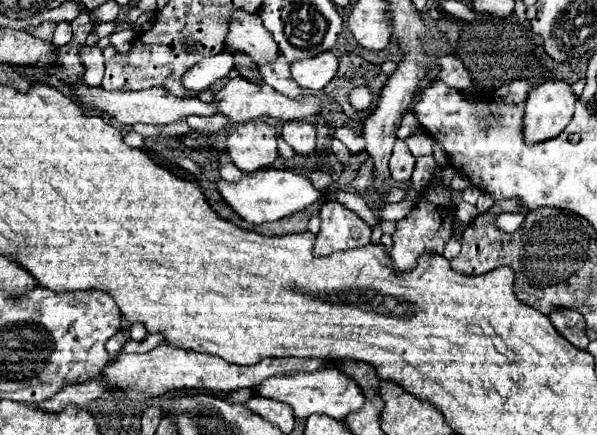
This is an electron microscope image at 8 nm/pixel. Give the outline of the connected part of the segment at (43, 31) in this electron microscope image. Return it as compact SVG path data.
M42 23L42 25L38 25L38 27L32 27L32 29L28 29L28 33L36 35L38 39L44 39L44 41L52 41L54 23Z

